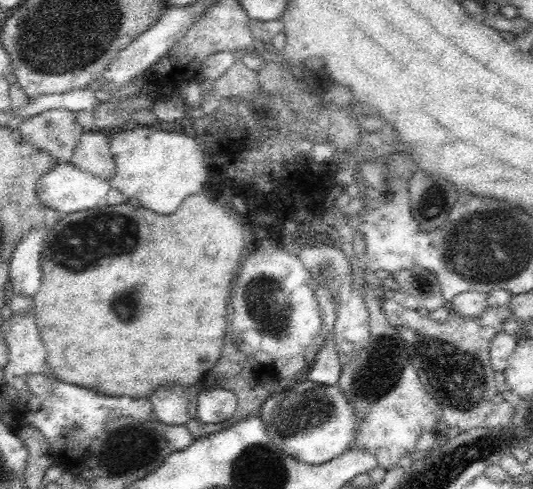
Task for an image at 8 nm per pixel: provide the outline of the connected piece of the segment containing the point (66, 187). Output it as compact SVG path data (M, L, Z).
M59 163L37 181L37 196L47 208L58 210L59 212L79 212L85 208L97 208L99 202L105 202L107 193L111 189L111 184L107 179L101 179L89 172L69 163Z

